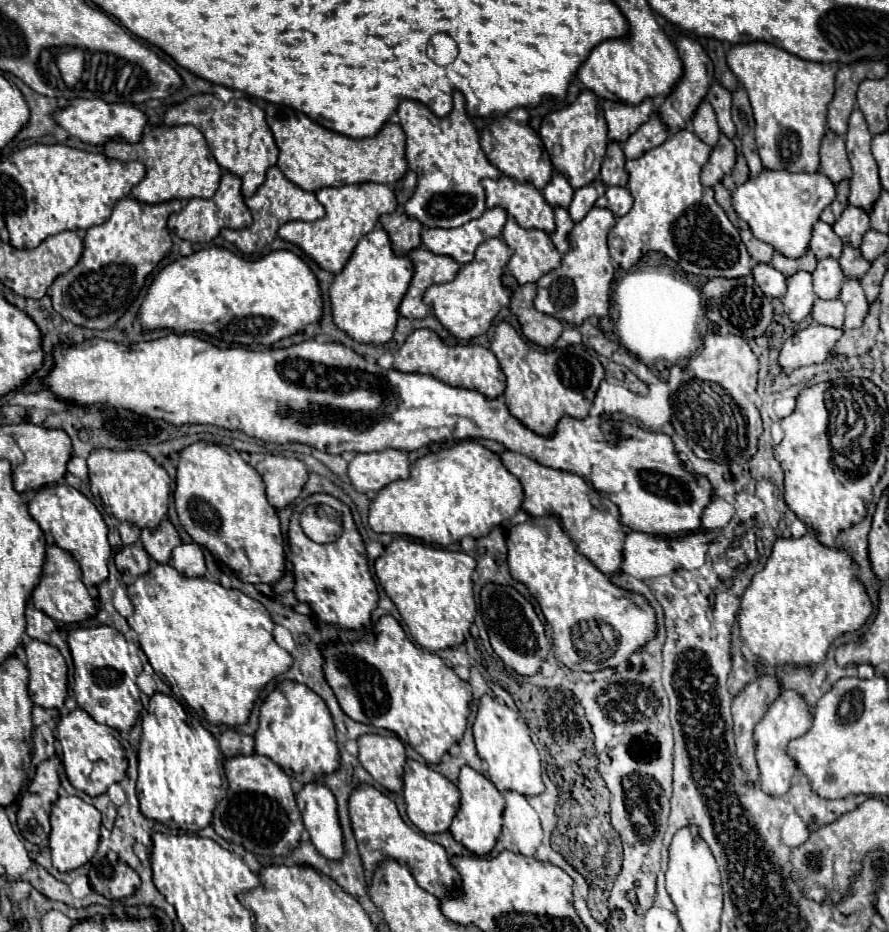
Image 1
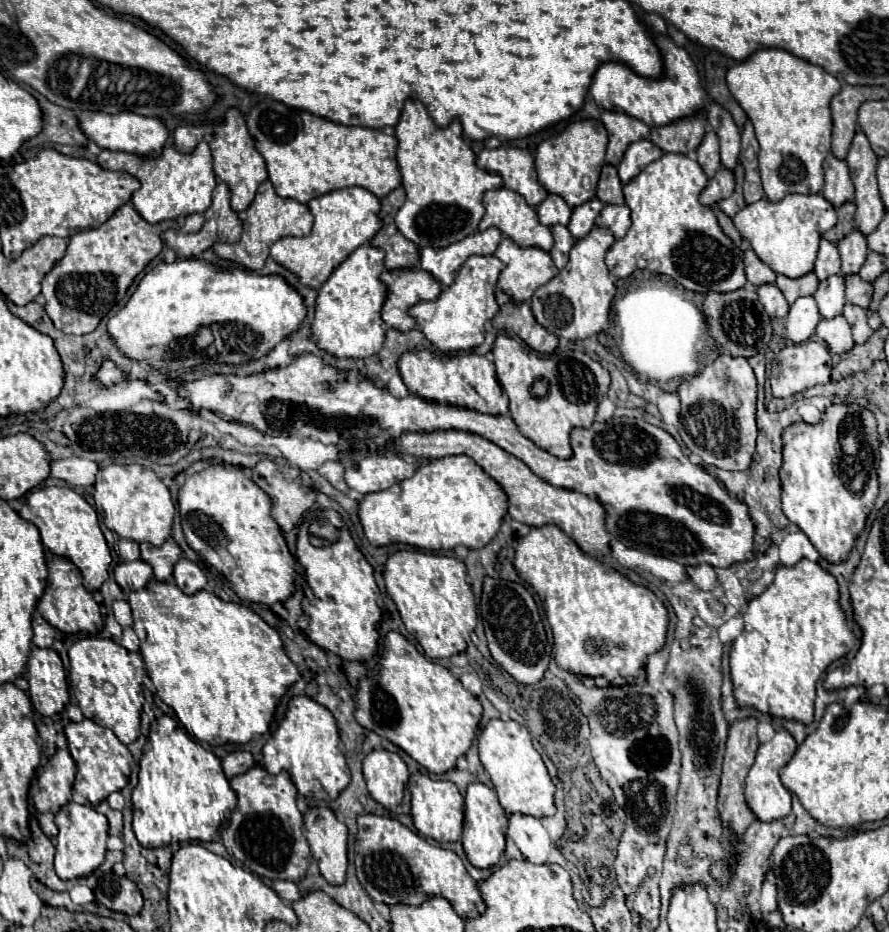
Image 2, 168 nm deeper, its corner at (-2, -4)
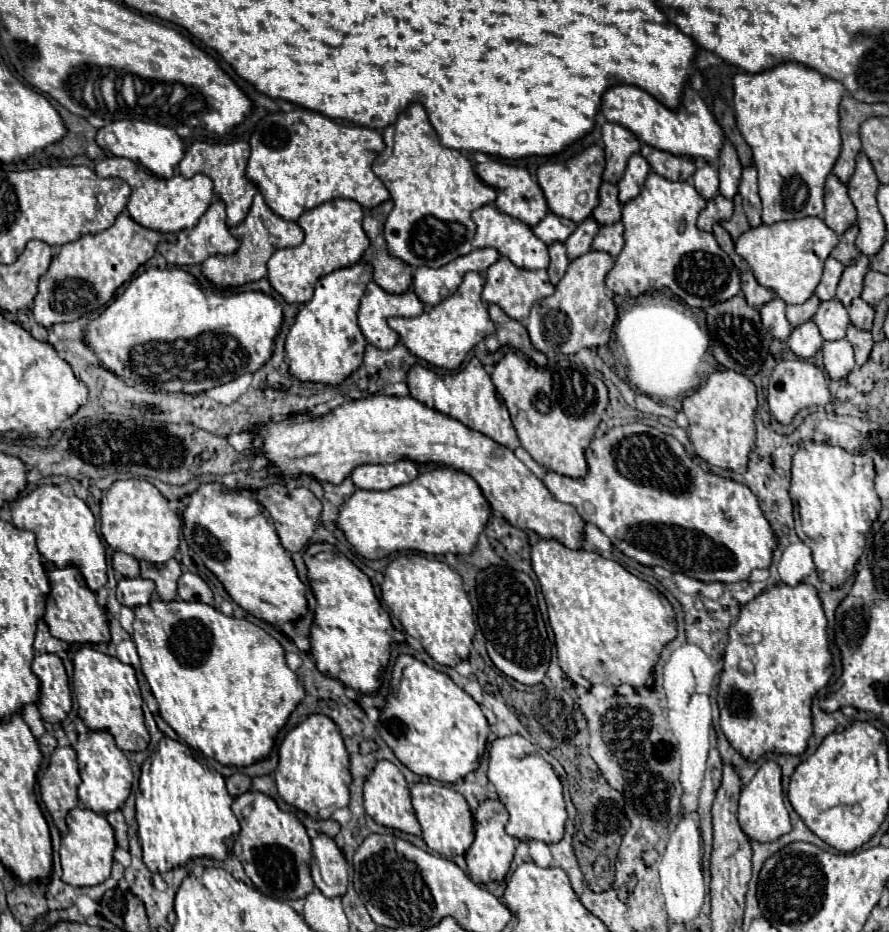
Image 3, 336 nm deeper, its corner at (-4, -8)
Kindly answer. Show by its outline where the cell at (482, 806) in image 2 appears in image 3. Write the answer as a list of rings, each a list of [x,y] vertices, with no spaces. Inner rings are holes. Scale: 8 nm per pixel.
[[[485,800],[479,804],[475,814],[475,840],[465,854],[467,870],[475,882],[481,882],[481,884],[503,882],[503,878],[507,876],[515,854],[515,840],[505,832],[507,818],[509,818],[507,810],[499,800]]]

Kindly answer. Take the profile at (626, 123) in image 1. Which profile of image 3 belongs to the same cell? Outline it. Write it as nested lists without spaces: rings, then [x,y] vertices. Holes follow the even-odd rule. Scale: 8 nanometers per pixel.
[[[611,122],[603,124],[601,134],[603,134],[603,150],[607,158],[603,180],[617,184],[625,172],[627,160],[639,152],[641,144],[635,138],[635,134],[631,134],[627,128]]]

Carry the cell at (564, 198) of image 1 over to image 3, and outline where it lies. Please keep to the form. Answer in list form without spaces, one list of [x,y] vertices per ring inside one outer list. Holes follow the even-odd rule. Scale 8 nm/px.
[[[547,212],[547,216],[533,228],[535,236],[541,238],[547,246],[553,244],[553,242],[565,244],[565,240],[571,236],[573,230],[575,230],[573,222],[569,222],[561,216],[555,216],[553,212]]]

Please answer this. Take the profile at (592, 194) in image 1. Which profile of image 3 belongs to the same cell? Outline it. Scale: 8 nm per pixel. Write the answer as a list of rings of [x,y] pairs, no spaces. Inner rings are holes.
[[[593,218],[583,220],[583,222],[577,226],[577,230],[575,230],[575,232],[567,238],[567,242],[565,242],[567,258],[569,258],[569,260],[575,260],[575,258],[587,254],[587,252],[591,250],[591,242],[593,242],[597,230],[599,230],[599,224],[597,224]]]

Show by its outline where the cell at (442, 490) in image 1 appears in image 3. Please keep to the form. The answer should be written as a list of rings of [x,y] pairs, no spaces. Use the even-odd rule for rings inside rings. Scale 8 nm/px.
[[[435,468],[419,474],[411,484],[401,484],[385,492],[355,490],[341,504],[335,526],[363,558],[379,560],[403,550],[423,554],[471,554],[487,518],[489,502],[469,474]]]

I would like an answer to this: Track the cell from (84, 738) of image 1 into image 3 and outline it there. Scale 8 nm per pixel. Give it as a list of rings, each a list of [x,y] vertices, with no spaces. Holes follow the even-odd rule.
[[[85,732],[79,736],[75,752],[79,758],[79,774],[83,780],[79,786],[79,802],[97,814],[119,810],[131,794],[134,773],[127,756],[115,746],[113,736],[109,732]]]

